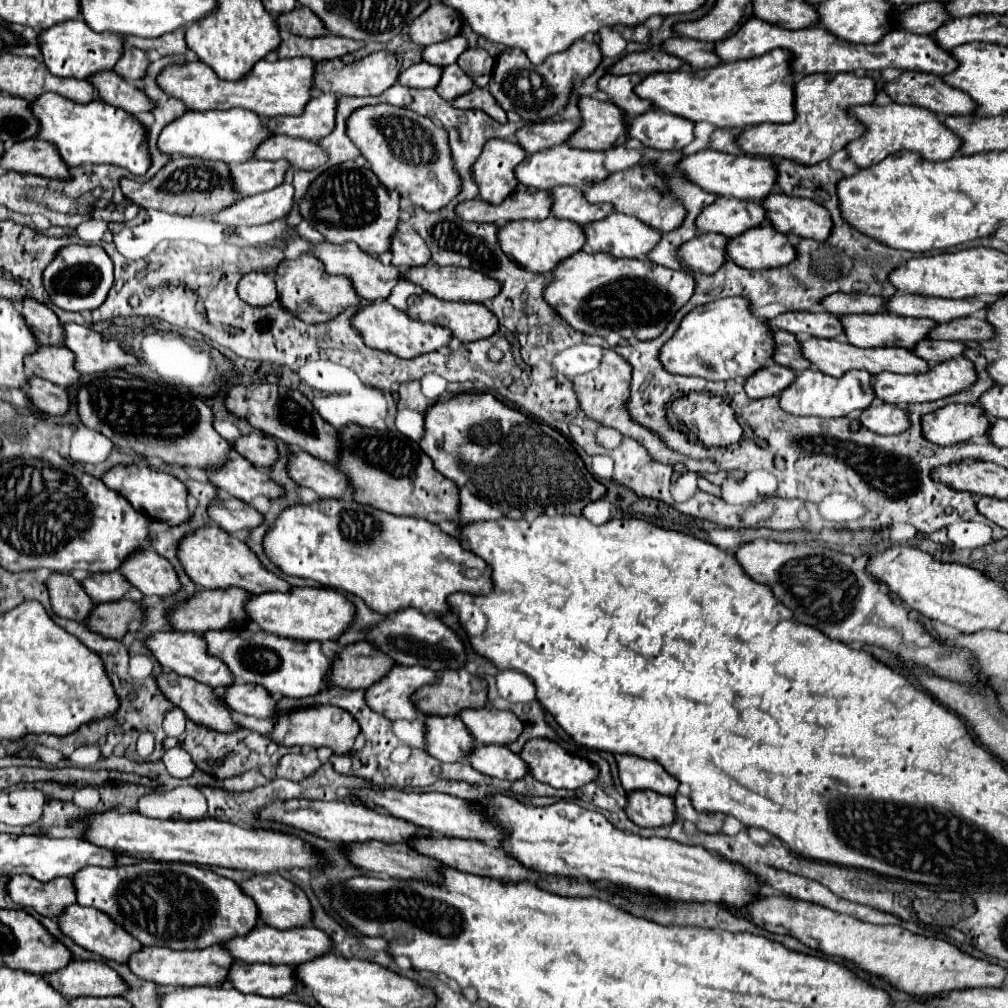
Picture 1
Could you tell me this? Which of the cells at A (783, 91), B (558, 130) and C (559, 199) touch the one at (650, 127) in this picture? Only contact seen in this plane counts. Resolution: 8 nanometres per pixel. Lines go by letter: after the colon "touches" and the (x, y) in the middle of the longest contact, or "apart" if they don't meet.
A: touches (674, 114)
B: apart
C: apart

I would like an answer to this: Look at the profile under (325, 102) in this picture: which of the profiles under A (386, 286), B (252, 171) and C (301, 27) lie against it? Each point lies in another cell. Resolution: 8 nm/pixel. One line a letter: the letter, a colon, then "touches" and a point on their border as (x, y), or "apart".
A: apart
B: apart
C: apart

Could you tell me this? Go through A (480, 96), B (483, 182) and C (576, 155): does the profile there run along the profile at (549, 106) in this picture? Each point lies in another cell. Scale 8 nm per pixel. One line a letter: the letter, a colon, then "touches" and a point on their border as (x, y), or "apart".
A: touches (495, 99)
B: apart
C: apart

